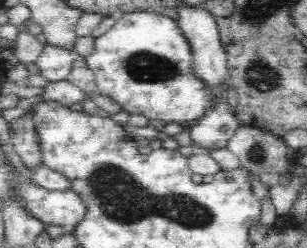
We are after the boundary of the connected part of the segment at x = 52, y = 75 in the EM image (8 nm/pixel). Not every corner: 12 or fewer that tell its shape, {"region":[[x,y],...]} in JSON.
{"region":[[45,44],[36,62],[49,82],[64,81],[74,59],[66,48]]}

